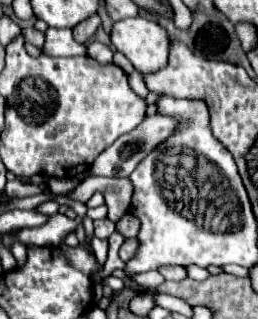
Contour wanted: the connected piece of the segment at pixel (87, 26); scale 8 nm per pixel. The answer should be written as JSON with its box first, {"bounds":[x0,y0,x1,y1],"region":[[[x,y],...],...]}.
{"bounds":[72,16,100,42],"region":[[[98,16],[86,18],[84,22],[80,22],[80,24],[74,26],[74,30],[72,30],[74,40],[76,40],[76,42],[86,42],[86,40],[94,34],[94,30],[96,30],[98,26],[100,26],[100,18],[98,18]]]}

